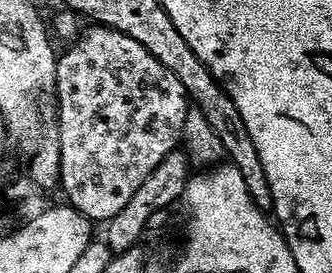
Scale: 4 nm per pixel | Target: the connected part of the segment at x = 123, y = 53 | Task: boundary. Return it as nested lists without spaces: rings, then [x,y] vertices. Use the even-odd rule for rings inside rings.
[[[90,24],[87,27],[87,30],[85,27],[67,45],[71,46],[63,54],[61,51],[56,58],[54,89],[56,91],[56,122],[58,118],[58,134],[56,133],[58,177],[60,187],[62,186],[63,192],[66,193],[65,201],[69,205],[75,206],[88,219],[109,220],[112,216],[116,216],[116,212],[120,212],[120,208],[124,208],[124,204],[128,204],[128,200],[132,200],[132,195],[136,193],[136,188],[140,188],[140,184],[144,184],[148,172],[152,172],[152,168],[156,168],[156,164],[160,164],[160,160],[164,160],[164,156],[168,156],[168,152],[172,152],[182,142],[182,129],[188,109],[188,95],[184,84],[180,84],[180,80],[176,80],[176,76],[172,76],[172,72],[168,72],[168,68],[164,68],[164,64],[160,64],[160,60],[156,60],[156,56],[152,56],[152,52],[148,52],[148,48],[144,48],[144,44],[136,44],[136,40],[132,40],[132,36],[119,30],[113,30],[111,26]]]

